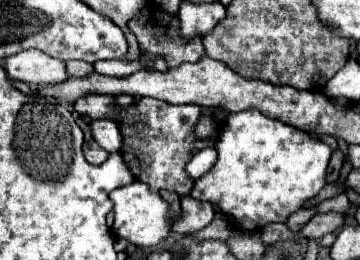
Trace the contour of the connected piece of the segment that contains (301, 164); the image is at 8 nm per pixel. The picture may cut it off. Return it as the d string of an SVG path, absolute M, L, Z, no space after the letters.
M260 111L230 113L222 125L216 151L218 161L196 181L190 195L218 205L230 221L250 233L268 223L286 221L290 213L316 197L326 185L326 167L332 153L318 137L270 119Z

